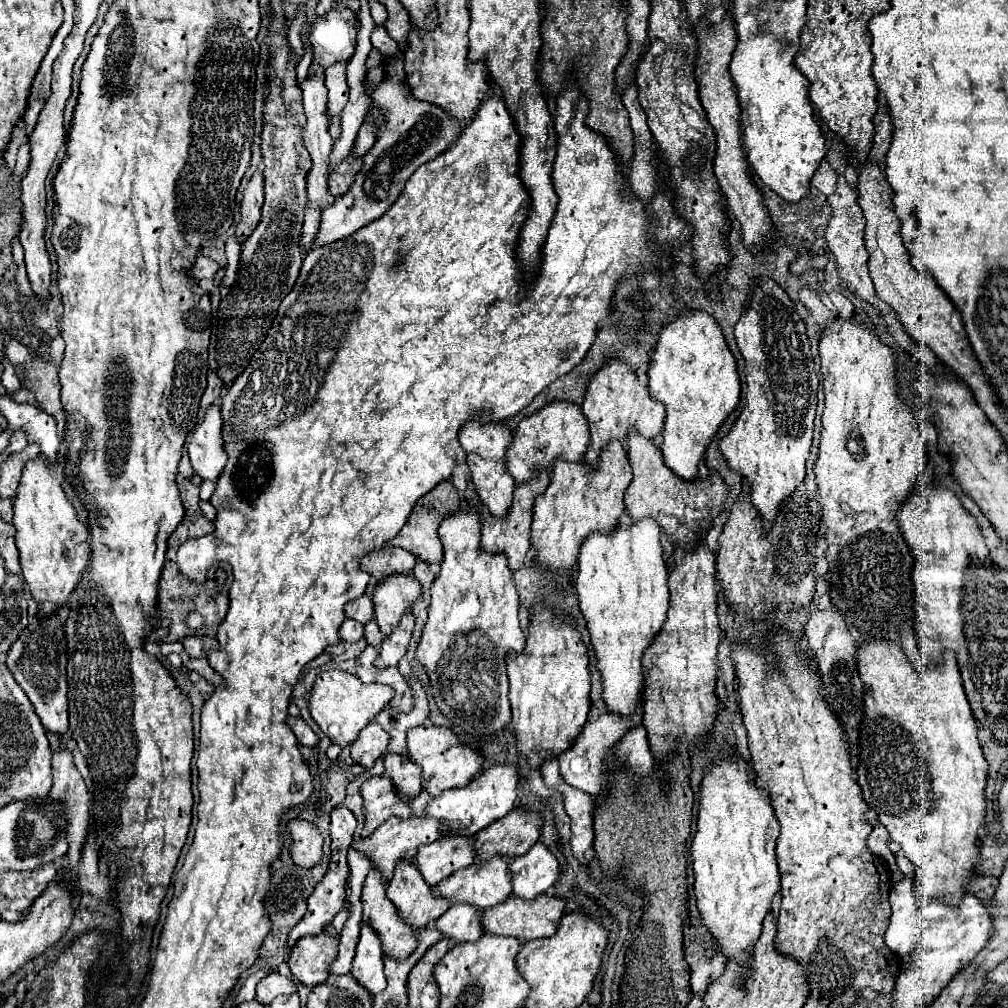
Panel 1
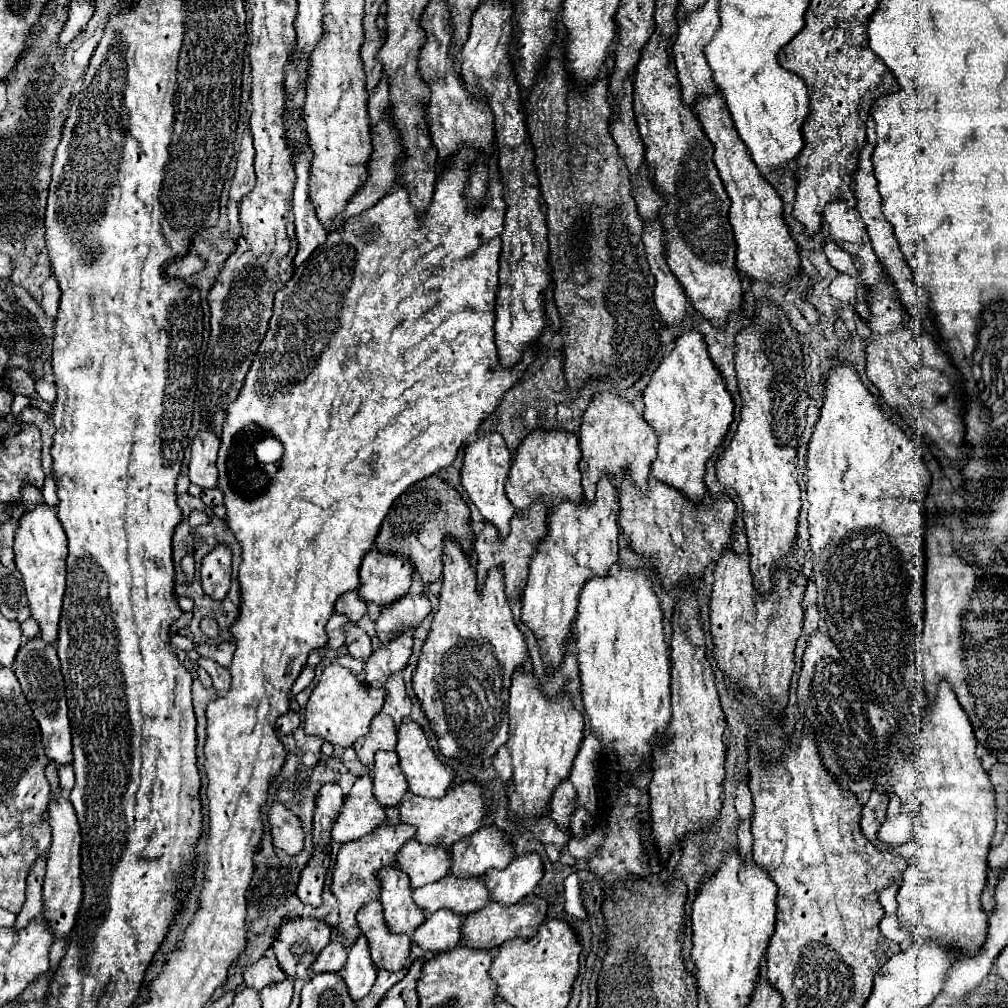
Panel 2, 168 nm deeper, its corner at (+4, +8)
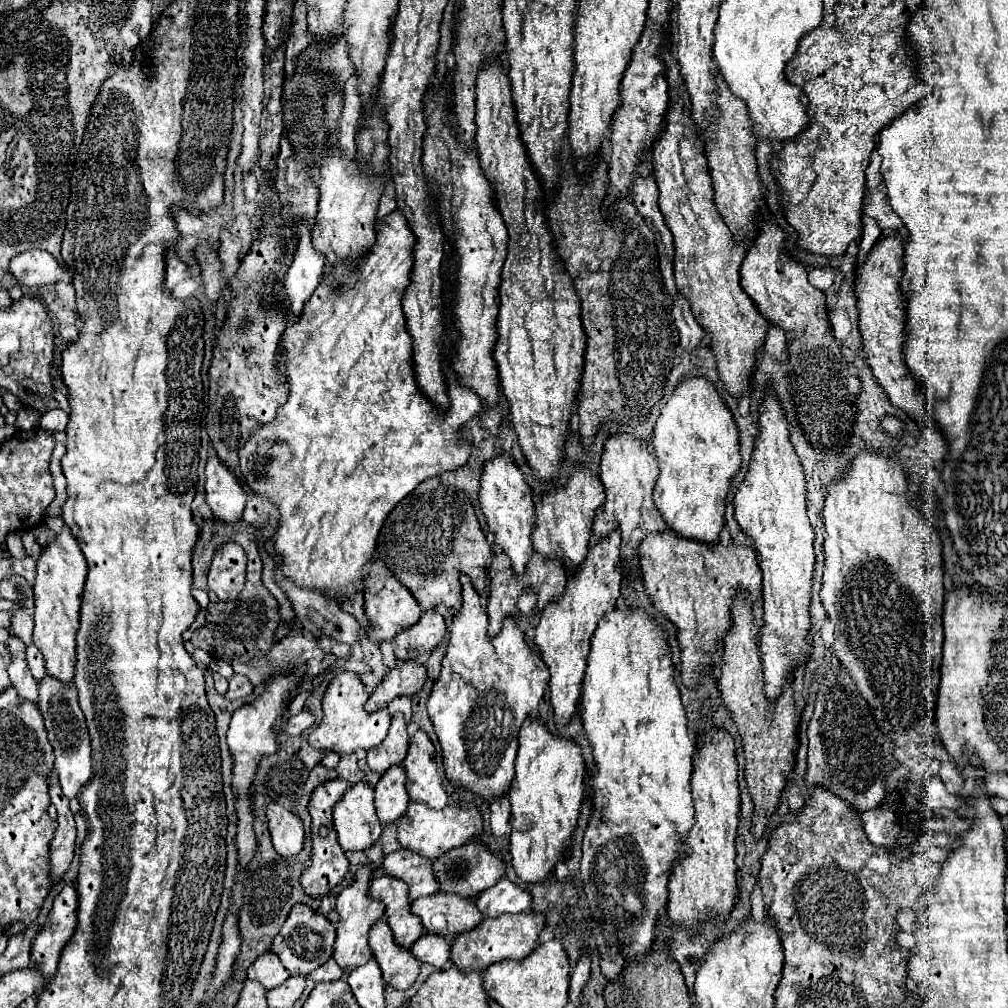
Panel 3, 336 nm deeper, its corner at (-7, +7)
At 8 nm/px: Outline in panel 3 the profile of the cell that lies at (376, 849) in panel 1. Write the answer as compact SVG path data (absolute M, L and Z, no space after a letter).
M360 867L358 873L356 873L354 885L344 889L338 895L338 901L336 901L336 911L340 915L340 921L336 925L336 943L334 943L332 957L344 969L346 975L352 969L368 963L368 959L372 959L372 949L368 945L368 931L384 915L384 905L380 901L374 901L374 899L368 897L370 879L372 879L372 869L370 867Z

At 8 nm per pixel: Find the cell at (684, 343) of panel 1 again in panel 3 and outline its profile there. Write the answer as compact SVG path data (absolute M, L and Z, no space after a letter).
M688 377L676 387L672 399L666 403L660 419L656 421L652 445L660 465L660 475L654 487L654 503L658 505L656 509L660 511L666 525L674 533L680 533L680 537L696 537L698 541L708 541L708 545L712 545L712 541L718 541L718 535L726 523L726 495L732 479L742 469L742 459L738 447L738 427L710 381L704 377Z

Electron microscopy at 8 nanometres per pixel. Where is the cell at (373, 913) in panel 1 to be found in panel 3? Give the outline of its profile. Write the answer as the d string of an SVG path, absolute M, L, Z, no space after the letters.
M384 919L374 923L368 943L372 947L374 959L382 969L382 977L386 985L400 991L410 989L420 973L420 963L412 957L410 949L394 943L390 927L386 925Z

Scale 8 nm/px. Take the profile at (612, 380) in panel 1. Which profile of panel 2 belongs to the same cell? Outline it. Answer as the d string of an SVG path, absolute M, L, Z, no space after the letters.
M609 390L597 392L583 412L583 424L579 430L579 446L583 452L581 472L583 472L583 496L585 500L595 498L595 484L603 472L613 478L623 470L633 472L633 480L643 490L649 480L649 466L657 452L657 434L647 424L647 420L637 412L635 404L627 402L623 396L617 396Z

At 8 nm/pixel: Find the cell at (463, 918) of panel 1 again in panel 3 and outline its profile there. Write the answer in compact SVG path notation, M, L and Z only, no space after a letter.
M424 933L410 947L410 951L418 961L428 963L436 969L446 967L448 961L450 961L450 943L448 943L448 939L442 937L442 935L434 935L434 933Z

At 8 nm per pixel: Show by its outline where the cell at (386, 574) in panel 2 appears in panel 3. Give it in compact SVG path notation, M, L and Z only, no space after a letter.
M388 575L376 595L364 595L364 613L368 617L368 637L384 643L416 623L422 609L412 593L394 575Z

